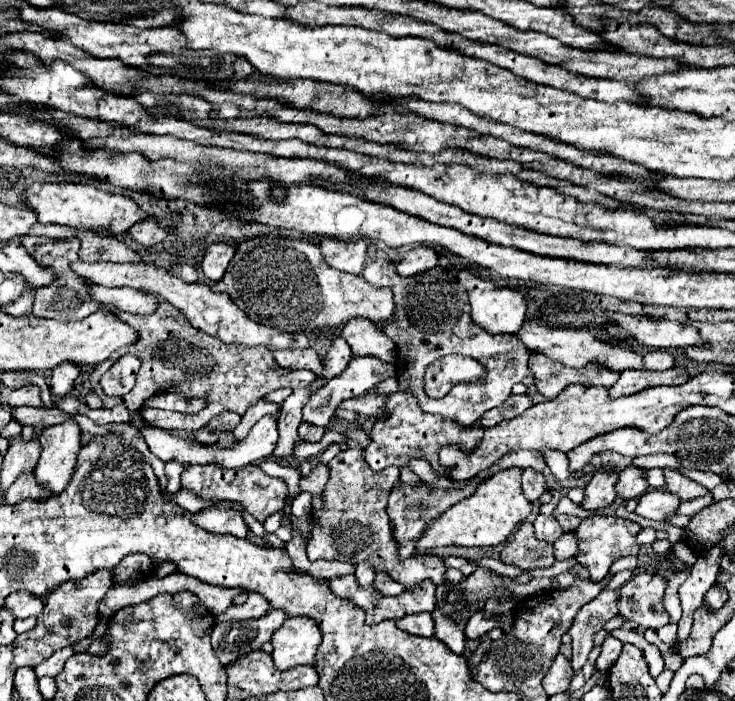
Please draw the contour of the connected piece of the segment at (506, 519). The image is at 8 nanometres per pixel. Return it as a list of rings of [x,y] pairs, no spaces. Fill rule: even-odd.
[[[521,468],[499,472],[489,480],[481,482],[473,496],[461,500],[449,508],[439,520],[429,524],[425,536],[417,542],[417,552],[427,554],[437,546],[499,546],[503,544],[531,514],[533,504],[523,496],[521,490]]]

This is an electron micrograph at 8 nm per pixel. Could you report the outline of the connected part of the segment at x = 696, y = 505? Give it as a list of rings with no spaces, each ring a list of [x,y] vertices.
[[[707,492],[705,496],[701,496],[701,498],[697,498],[697,500],[691,500],[691,502],[683,502],[681,506],[679,506],[679,510],[677,510],[677,514],[685,514],[685,516],[693,516],[693,514],[697,514],[703,506],[709,506],[713,502],[713,494],[711,492]]]

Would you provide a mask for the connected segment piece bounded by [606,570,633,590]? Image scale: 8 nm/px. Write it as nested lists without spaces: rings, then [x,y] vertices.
[[[631,570],[621,571],[613,576],[613,578],[610,580],[609,584],[606,586],[606,588],[617,590],[621,586],[623,586],[623,584],[628,582],[630,580],[631,576],[633,576],[633,571],[631,571]]]

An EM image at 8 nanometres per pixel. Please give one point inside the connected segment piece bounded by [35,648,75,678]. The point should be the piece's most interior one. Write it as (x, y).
(53, 665)

